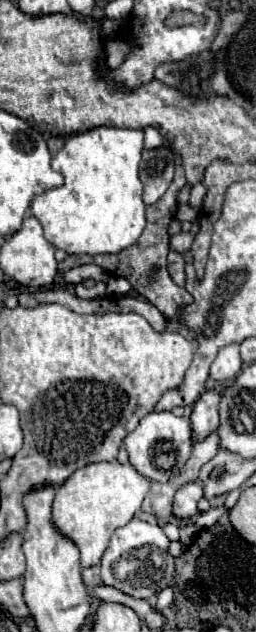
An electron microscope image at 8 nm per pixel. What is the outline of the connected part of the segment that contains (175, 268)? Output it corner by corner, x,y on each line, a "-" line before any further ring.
171,251
167,263
169,263
169,273
171,273
173,281
175,281
179,287
185,287
185,279
187,279
187,275
185,275
185,261
183,261
181,253

